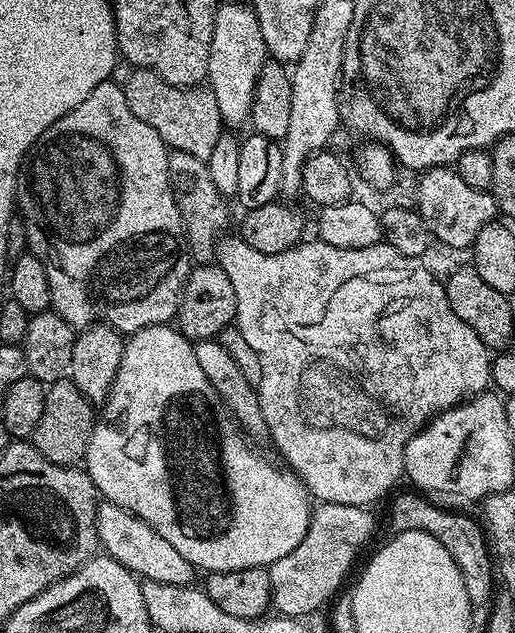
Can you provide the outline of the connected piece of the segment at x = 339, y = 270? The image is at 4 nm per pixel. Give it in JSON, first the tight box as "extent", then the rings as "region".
{"extent":[215,236,491,507],"region":[[[225,236],[217,243],[215,251],[216,265],[227,274],[231,285],[235,288],[237,314],[235,325],[243,332],[247,344],[259,352],[259,360],[263,364],[263,380],[259,387],[261,407],[265,417],[265,429],[268,437],[273,437],[277,450],[282,454],[284,465],[304,483],[305,489],[318,503],[351,504],[352,506],[372,507],[397,481],[402,481],[405,473],[405,445],[422,430],[426,422],[444,410],[450,410],[462,399],[468,400],[475,394],[484,394],[490,389],[491,351],[489,347],[475,336],[455,312],[451,312],[451,304],[447,304],[445,287],[424,265],[420,258],[403,256],[395,252],[388,244],[378,244],[371,248],[356,250],[355,248],[335,248],[320,240],[302,240],[290,250],[278,254],[259,252],[259,248],[251,248],[240,236]]]}

